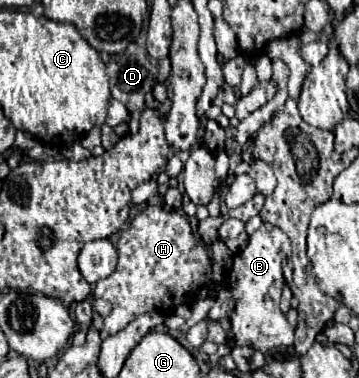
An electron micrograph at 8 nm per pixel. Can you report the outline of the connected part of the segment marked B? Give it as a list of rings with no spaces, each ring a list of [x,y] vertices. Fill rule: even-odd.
[[[262,223],[256,233],[250,235],[246,247],[234,257],[234,311],[230,313],[232,339],[226,339],[230,347],[252,345],[254,349],[266,353],[272,347],[288,347],[294,343],[294,329],[280,311],[280,295],[284,285],[282,259],[290,253],[290,239],[278,227]]]

